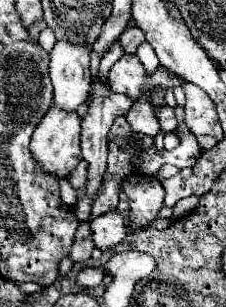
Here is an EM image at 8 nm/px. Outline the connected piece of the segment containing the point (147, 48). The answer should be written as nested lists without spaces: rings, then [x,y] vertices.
[[[144,41],[144,43],[138,47],[136,55],[138,55],[138,59],[142,61],[142,65],[144,65],[144,69],[146,69],[148,77],[150,77],[150,75],[160,67],[158,57],[156,57],[156,53],[154,53],[154,49],[152,49],[152,45],[150,45],[150,43],[146,43],[146,41]]]

